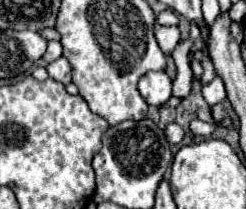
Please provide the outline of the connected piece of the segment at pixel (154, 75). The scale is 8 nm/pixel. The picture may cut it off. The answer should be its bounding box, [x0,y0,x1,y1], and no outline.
[139,71,171,105]

